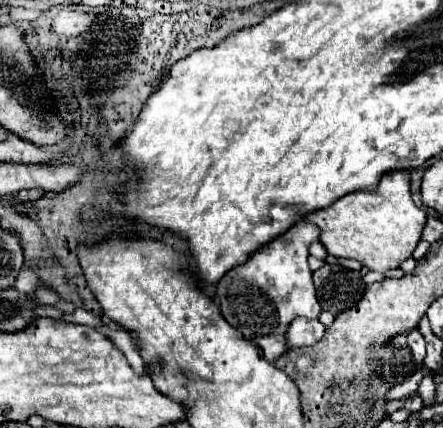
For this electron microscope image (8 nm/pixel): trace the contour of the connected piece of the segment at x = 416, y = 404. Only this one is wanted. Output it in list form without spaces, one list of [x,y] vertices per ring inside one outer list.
[[[411,394],[411,396],[405,396],[403,398],[403,406],[399,410],[407,410],[407,412],[415,412],[415,410],[421,410],[423,404],[421,404],[421,396],[419,394]]]

